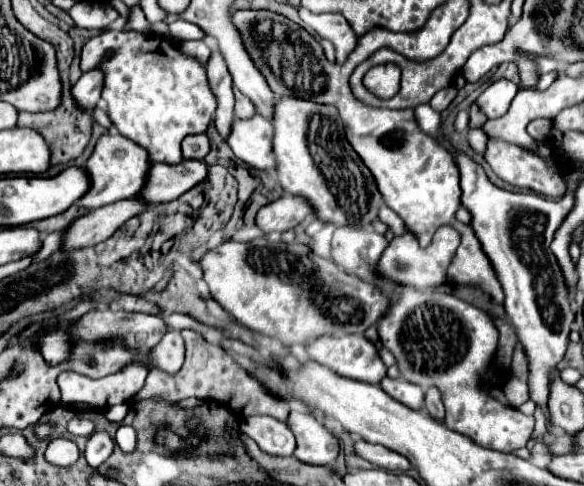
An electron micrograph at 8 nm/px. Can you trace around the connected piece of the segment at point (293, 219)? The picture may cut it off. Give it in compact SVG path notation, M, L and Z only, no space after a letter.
M283 195L257 213L257 227L263 233L283 233L297 227L311 215L315 217L315 209L307 199L299 195Z

